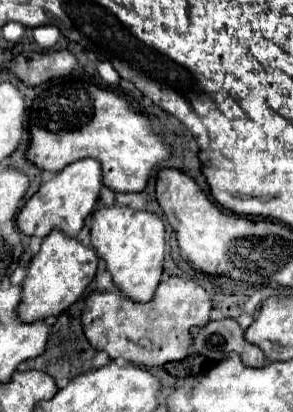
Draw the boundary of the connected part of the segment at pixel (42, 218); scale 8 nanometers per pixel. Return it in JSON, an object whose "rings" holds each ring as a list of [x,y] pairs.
{"rings":[[[84,158],[84,160],[72,162],[62,172],[54,174],[48,182],[44,182],[40,186],[40,190],[24,204],[24,208],[20,210],[20,214],[16,218],[18,230],[24,232],[26,236],[44,238],[54,228],[58,228],[66,236],[76,238],[80,228],[84,226],[84,218],[94,210],[94,206],[98,202],[100,188],[102,188],[102,168],[96,160]]]}

